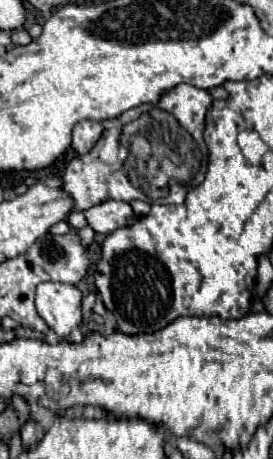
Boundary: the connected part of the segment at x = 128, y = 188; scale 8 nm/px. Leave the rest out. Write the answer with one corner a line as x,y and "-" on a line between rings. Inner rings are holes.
120,117
118,119
112,119
112,121
104,121
104,135
102,139
92,147
90,153
86,155
78,155
74,157
66,171
64,171
64,177
62,177
62,187
64,191
70,193
70,197
74,199
74,211
84,211
86,207
94,207
102,201
108,201
108,199
118,199
118,201
132,201
132,199
142,199
142,201
148,201
152,203
152,199
148,199
146,195
142,195
142,191
138,191
136,187
132,187
132,183
126,179
122,167
124,167
124,161
126,161
126,155
122,155
122,147
120,147
120,125
118,125
-
108,139
114,139
116,141
116,151
108,155
104,155
102,159
102,153
104,147
108,145

